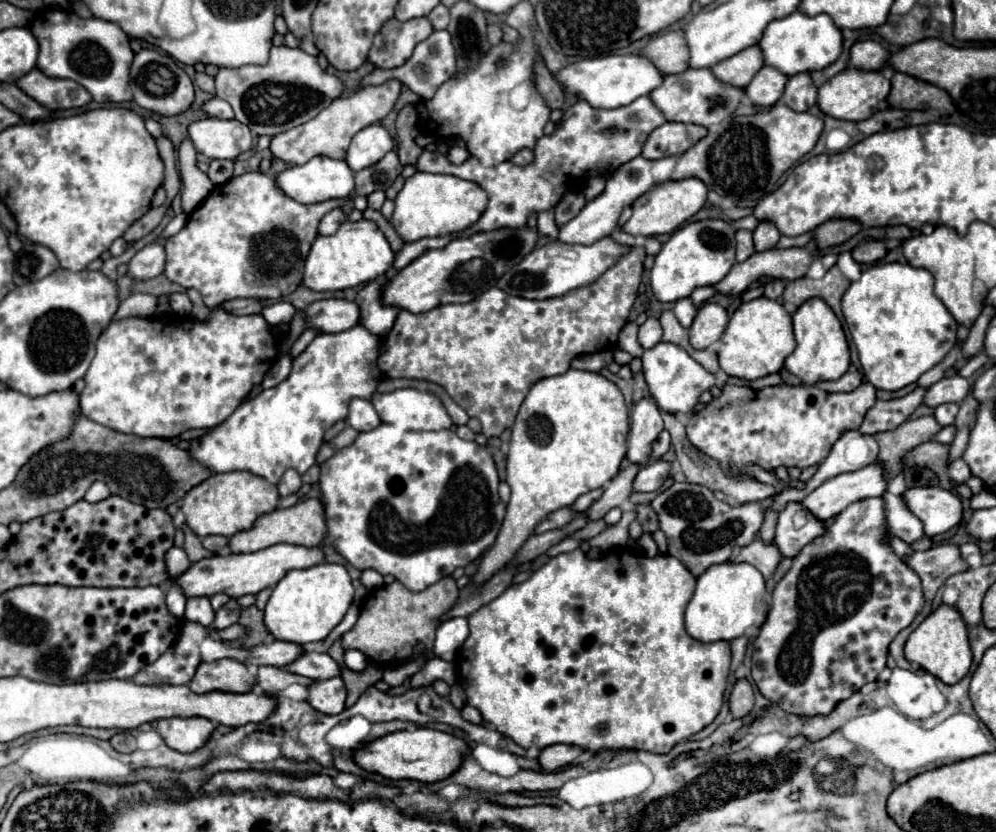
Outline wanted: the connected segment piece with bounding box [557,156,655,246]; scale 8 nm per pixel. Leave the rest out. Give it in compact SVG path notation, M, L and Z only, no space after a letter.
M637 156L633 160L629 160L627 164L623 164L621 168L617 168L609 178L607 178L607 188L601 196L597 196L595 200L587 202L587 206L567 224L559 226L559 242L565 244L583 244L589 246L605 236L609 236L615 228L617 228L617 220L621 216L623 206L633 204L641 194L645 194L651 186L655 184L653 176L651 176L651 160L645 160L643 156Z

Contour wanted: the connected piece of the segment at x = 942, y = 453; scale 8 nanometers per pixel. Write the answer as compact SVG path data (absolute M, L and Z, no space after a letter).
M929 440L921 446L917 446L909 456L905 456L905 466L909 464L921 464L921 468L931 468L939 478L941 486L951 490L953 482L947 476L947 464L949 464L949 444L941 444L935 440Z

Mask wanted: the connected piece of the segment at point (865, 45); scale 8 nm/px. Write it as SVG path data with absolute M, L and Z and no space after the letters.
M863 40L863 42L855 42L851 46L851 54L849 54L849 62L853 68L859 70L881 70L885 66L889 58L889 52L873 40Z

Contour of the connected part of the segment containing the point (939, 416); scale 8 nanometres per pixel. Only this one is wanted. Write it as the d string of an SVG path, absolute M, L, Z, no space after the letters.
M941 404L941 406L935 408L933 416L941 426L949 426L949 424L953 424L953 420L957 416L957 410L959 410L957 404Z

